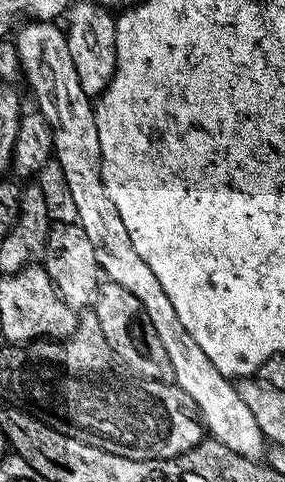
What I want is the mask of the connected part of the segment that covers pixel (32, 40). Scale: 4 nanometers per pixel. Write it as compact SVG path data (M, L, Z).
M45 20L23 23L17 29L16 47L24 78L26 76L30 82L34 100L38 103L35 104L37 111L48 121L54 135L53 159L60 162L60 170L64 170L64 178L68 181L68 190L76 201L76 223L82 227L84 234L88 234L88 242L92 242L96 262L105 279L109 283L124 286L124 290L140 298L172 362L173 383L182 388L184 394L192 398L192 402L196 402L205 431L213 439L228 446L228 450L236 450L236 454L249 460L261 461L264 456L264 437L260 426L256 426L256 418L252 418L252 410L244 406L237 387L224 374L220 374L212 362L208 362L208 354L204 354L204 350L200 350L198 343L192 339L192 334L184 330L172 301L168 294L164 294L164 286L160 286L156 274L152 274L152 266L148 266L148 262L136 254L136 246L132 246L132 238L128 238L128 229L120 219L112 198L108 198L108 190L102 181L100 134L96 130L94 104L91 97L84 94L80 78L76 78L76 66L72 66L72 53L68 50L66 33L58 26L57 23Z

